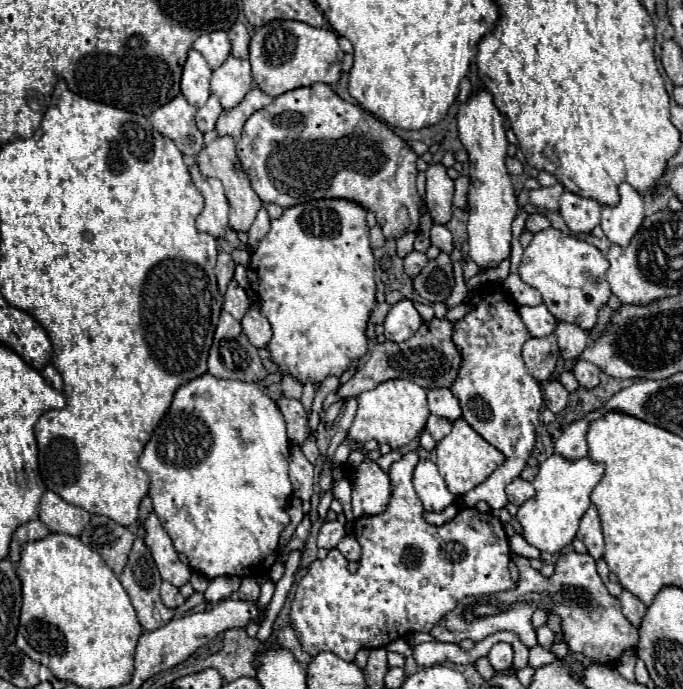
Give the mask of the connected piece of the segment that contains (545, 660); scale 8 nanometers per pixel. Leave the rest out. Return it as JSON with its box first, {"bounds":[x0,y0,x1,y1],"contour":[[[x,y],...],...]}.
{"bounds":[530,646,556,668],"contour":[[[536,646],[536,648],[530,650],[530,666],[532,668],[540,668],[540,666],[550,664],[554,660],[556,660],[556,656],[552,652],[548,652],[546,648],[542,648],[542,646]]]}

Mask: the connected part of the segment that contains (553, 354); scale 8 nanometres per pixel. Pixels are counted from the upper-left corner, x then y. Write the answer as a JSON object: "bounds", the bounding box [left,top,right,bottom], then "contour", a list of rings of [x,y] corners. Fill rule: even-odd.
{"bounds":[522,334,560,382],"contour":[[[554,334],[544,336],[544,338],[530,338],[526,340],[522,348],[524,364],[538,382],[544,382],[552,376],[558,362],[558,354],[560,350],[558,350]]]}

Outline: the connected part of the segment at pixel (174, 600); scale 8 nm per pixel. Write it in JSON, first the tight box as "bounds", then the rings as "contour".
{"bounds":[160,582,184,608],"contour":[[[162,582],[160,598],[162,598],[162,604],[164,604],[166,608],[176,608],[176,606],[180,606],[180,604],[184,602],[184,598],[182,598],[180,592],[178,592],[178,588],[172,586],[172,584],[168,584],[168,582]]]}

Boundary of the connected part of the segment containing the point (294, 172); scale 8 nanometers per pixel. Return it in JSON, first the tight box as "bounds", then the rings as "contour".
{"bounds":[236,84,422,240],"contour":[[[328,84],[294,88],[292,92],[276,96],[262,110],[256,110],[244,124],[236,154],[254,192],[264,204],[290,208],[320,198],[344,198],[374,212],[386,240],[400,238],[406,232],[418,232],[422,200],[416,192],[416,152],[370,112],[342,100]]]}

